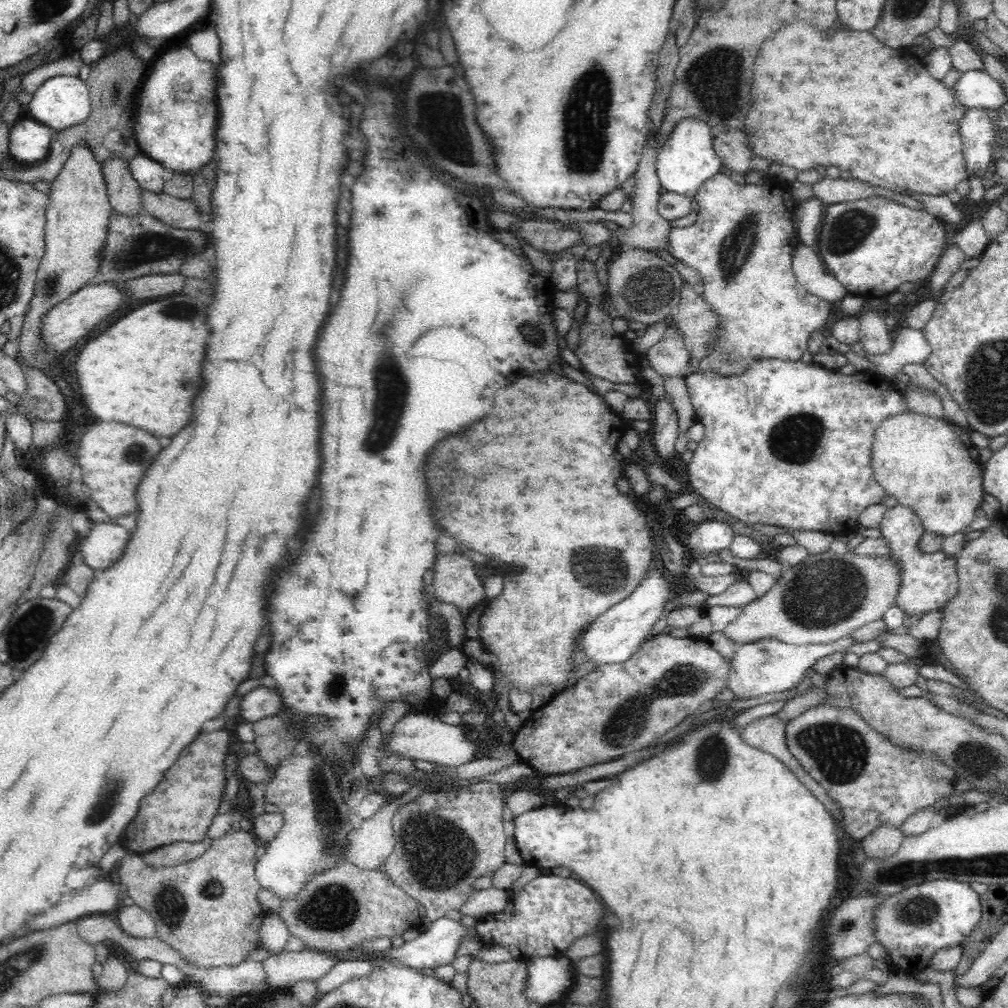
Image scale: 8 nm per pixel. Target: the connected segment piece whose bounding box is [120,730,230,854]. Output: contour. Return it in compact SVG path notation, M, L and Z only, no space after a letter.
M224 730L200 734L180 754L176 764L164 775L164 780L140 801L133 821L125 828L120 840L126 851L133 854L150 852L150 848L172 843L200 842L218 810L224 790L224 758L228 752L230 734Z

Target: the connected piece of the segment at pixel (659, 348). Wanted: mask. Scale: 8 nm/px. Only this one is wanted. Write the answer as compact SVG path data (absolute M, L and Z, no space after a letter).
M678 333L664 335L661 341L651 346L642 358L647 360L649 367L662 379L683 378L689 372L688 353L684 347L683 335Z

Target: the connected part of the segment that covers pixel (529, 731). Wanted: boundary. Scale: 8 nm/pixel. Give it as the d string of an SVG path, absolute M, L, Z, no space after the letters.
M666 631L658 633L646 642L643 642L640 648L624 662L611 663L606 666L598 667L596 671L590 672L580 678L580 682L577 682L572 690L568 690L568 692L556 696L548 706L536 710L536 712L530 716L530 720L528 720L526 724L523 724L516 733L516 737L513 738L511 742L512 749L520 761L524 762L538 774L544 776L567 775L582 768L588 768L588 766L596 766L598 764L618 760L622 758L622 756L626 756L626 754L638 752L651 747L653 742L658 741L661 737L667 734L667 732L686 721L690 715L698 712L698 708L700 708L702 704L706 701L713 700L717 694L720 694L726 688L730 671L731 660L722 657L720 653L714 649L710 640L693 638L692 636L678 639L668 635Z

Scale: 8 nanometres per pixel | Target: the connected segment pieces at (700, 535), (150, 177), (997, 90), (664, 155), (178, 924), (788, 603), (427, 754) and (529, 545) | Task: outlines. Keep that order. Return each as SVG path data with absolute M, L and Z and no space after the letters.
M704 521L692 526L687 546L700 554L720 552L729 548L736 533L735 525Z
M140 152L129 162L130 174L141 190L148 193L161 193L165 185L166 170L154 159Z
M983 70L962 73L952 88L953 95L966 110L998 108L1006 102L1006 95L996 80Z
M684 118L676 122L672 134L656 151L656 175L662 191L694 198L699 186L718 173L721 162L712 149L713 135L707 122L700 118Z
M230 830L218 838L212 838L206 848L196 859L173 866L152 867L150 872L134 874L134 864L128 853L119 861L118 882L133 904L153 918L157 936L177 950L185 962L204 969L234 966L240 964L248 952L258 949L258 930L265 917L256 901L256 892L261 887L255 875L256 839L252 832Z
M830 550L822 554L808 554L800 564L781 574L775 585L761 599L747 604L743 613L730 622L723 633L737 646L760 639L778 639L792 645L836 642L854 635L862 626L882 619L883 614L896 604L900 583L900 564L891 556L867 557L855 552L836 555Z
M410 712L394 726L390 748L400 757L448 767L458 767L472 760L480 752L480 744L469 740L462 728L458 728L456 724L454 726L444 724L443 720L438 720L434 714L422 714L422 712Z
M554 372L518 376L512 382L514 384L510 388L500 389L496 396L496 402L490 410L490 416L484 422L480 422L476 426L476 430L468 430L462 436L448 438L446 442L440 442L432 450L426 470L428 470L428 484L430 484L432 500L438 510L434 516L436 516L438 524L442 524L442 528L446 528L458 540L461 548L482 552L484 556L488 556L490 560L496 560L500 564L516 564L516 566L522 567L520 572L508 572L508 574L502 575L503 588L500 596L496 596L496 598L484 596L482 602L465 618L464 648L460 647L459 650L467 658L466 662L474 661L486 669L490 668L494 672L494 676L496 676L496 672L502 672L508 678L510 688L516 686L518 690L532 692L534 688L540 688L546 684L562 686L564 680L570 678L572 670L576 668L570 662L570 658L574 656L572 638L576 640L590 623L604 614L604 611L631 595L633 590L636 590L636 587L644 580L647 572L656 565L652 565L654 547L652 547L650 530L646 525L645 516L634 504L630 504L630 500L621 494L614 484L622 472L622 464L618 460L614 460L616 442L625 432L622 420L608 410L606 402L600 396L594 396L582 384L575 384L566 378L560 378Z

